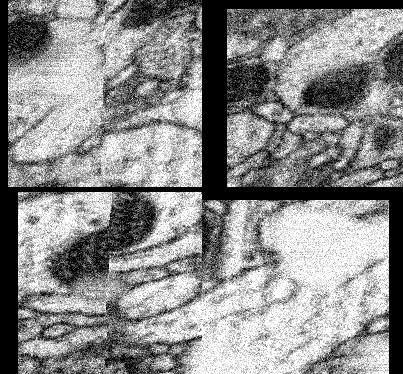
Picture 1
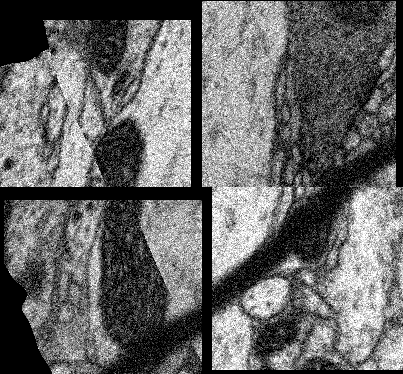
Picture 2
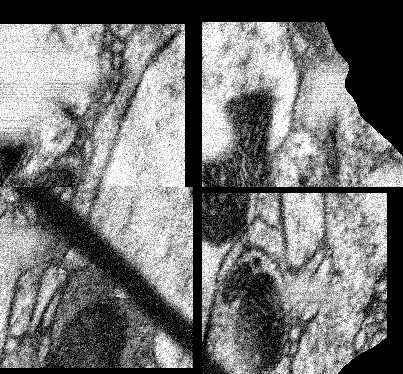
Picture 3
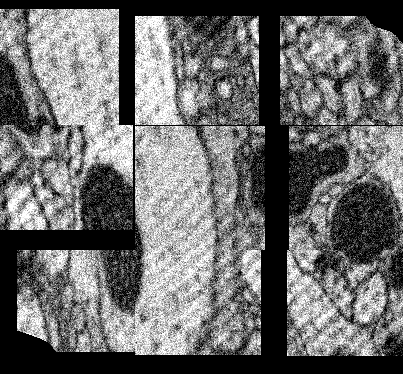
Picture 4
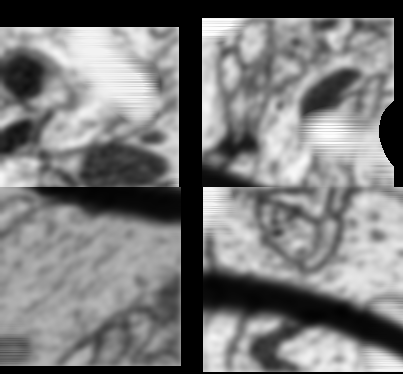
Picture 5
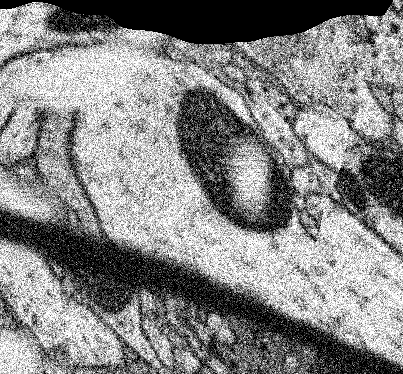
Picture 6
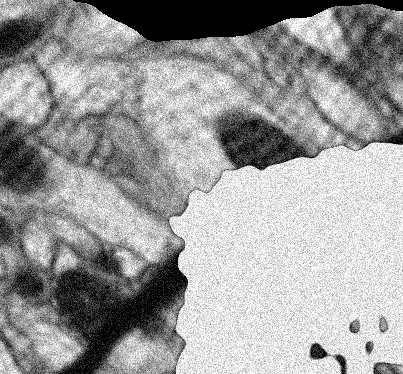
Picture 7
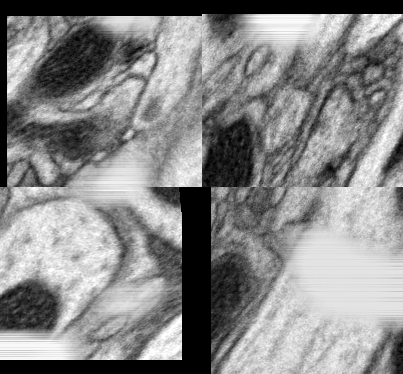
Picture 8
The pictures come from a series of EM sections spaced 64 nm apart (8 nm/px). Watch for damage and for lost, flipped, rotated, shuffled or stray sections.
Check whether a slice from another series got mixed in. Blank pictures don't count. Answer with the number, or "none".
5

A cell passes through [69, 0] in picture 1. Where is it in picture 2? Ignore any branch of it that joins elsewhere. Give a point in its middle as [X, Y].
[263, 298]

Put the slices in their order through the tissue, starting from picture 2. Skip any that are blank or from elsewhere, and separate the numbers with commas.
2, 6, 3, 4, 7, 8, 1

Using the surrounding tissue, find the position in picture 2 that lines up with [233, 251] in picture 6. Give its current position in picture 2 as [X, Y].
[173, 148]

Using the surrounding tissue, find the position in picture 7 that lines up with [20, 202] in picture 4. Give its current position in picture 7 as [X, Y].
[374, 132]

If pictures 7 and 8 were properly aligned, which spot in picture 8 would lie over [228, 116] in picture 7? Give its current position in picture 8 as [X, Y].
[54, 283]

